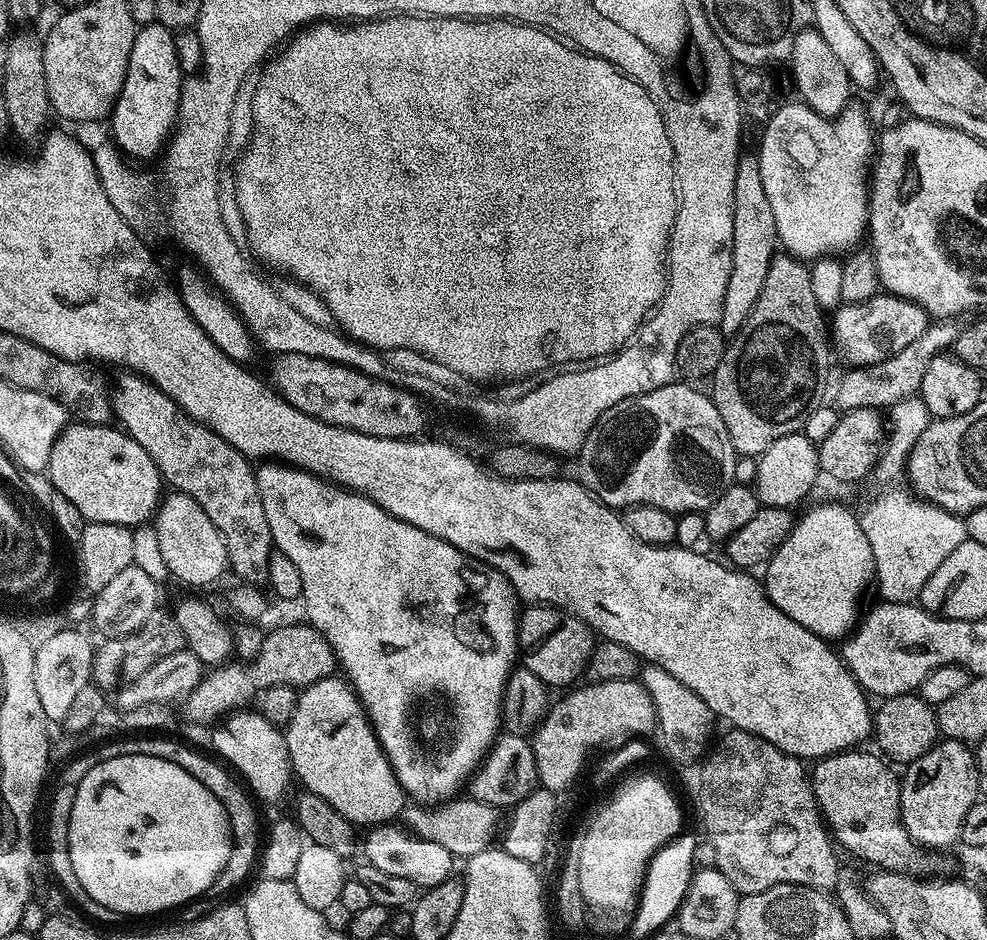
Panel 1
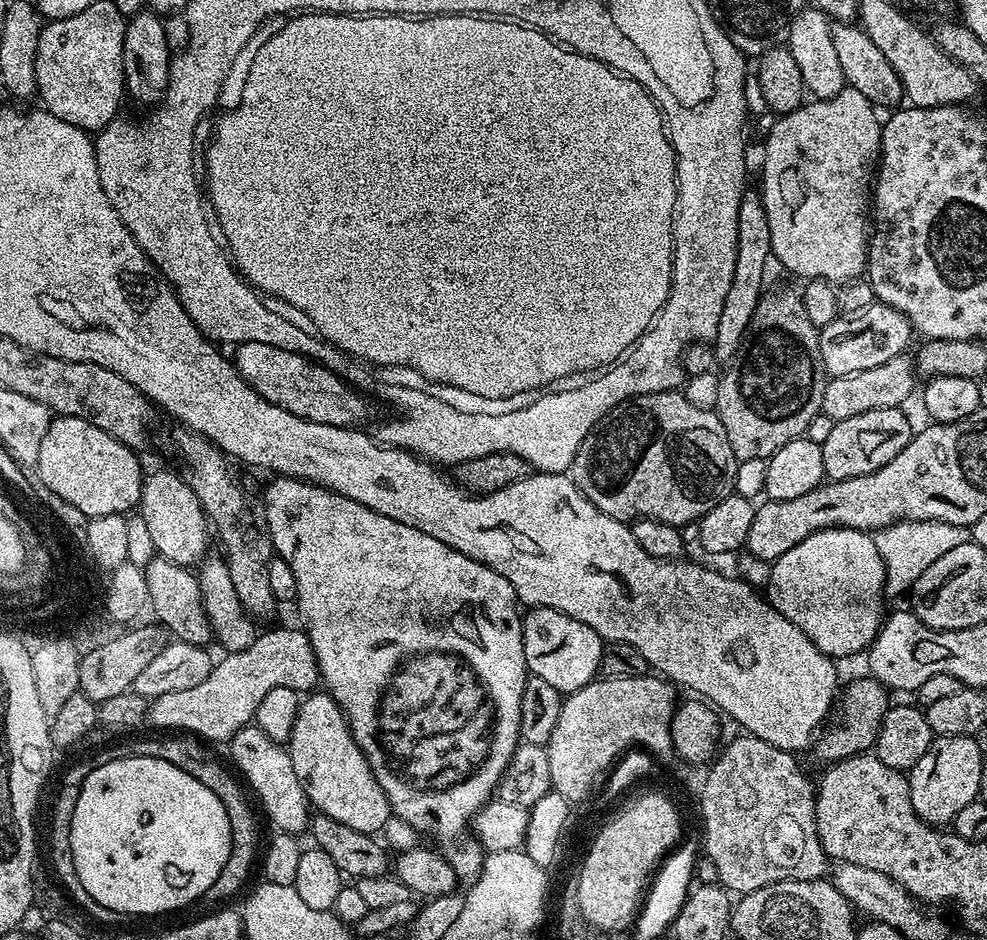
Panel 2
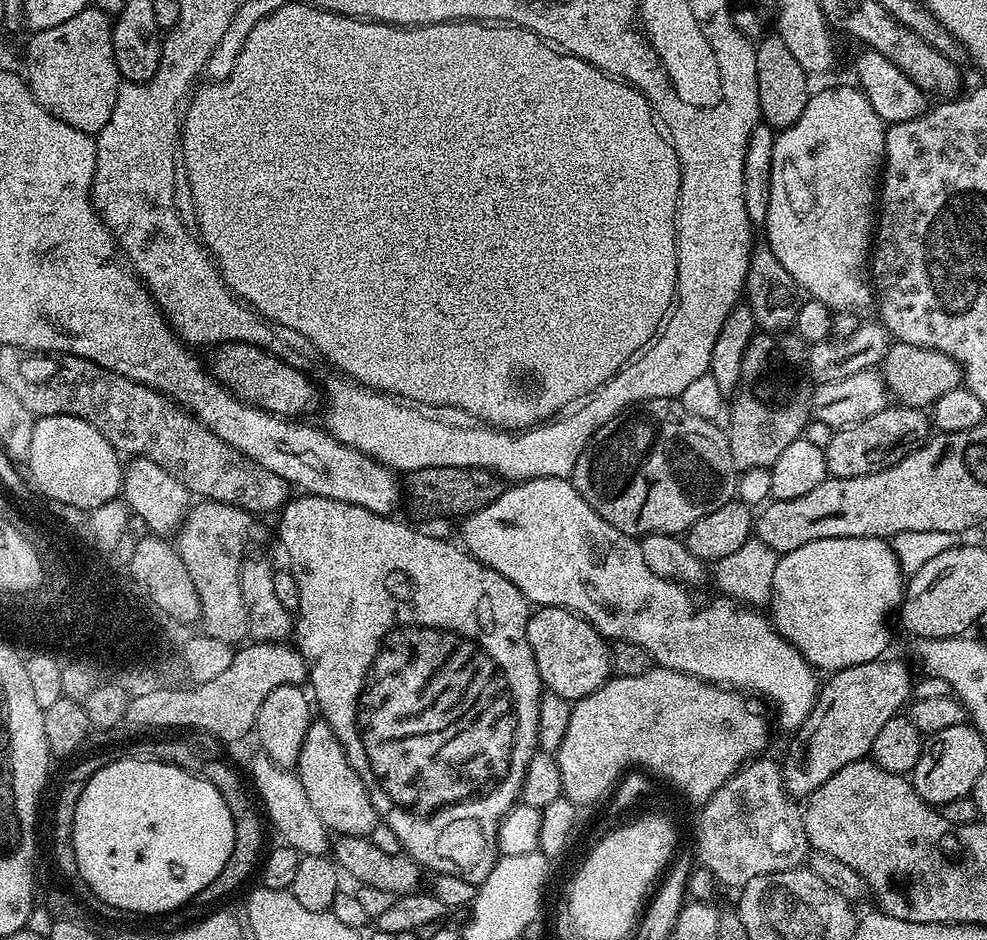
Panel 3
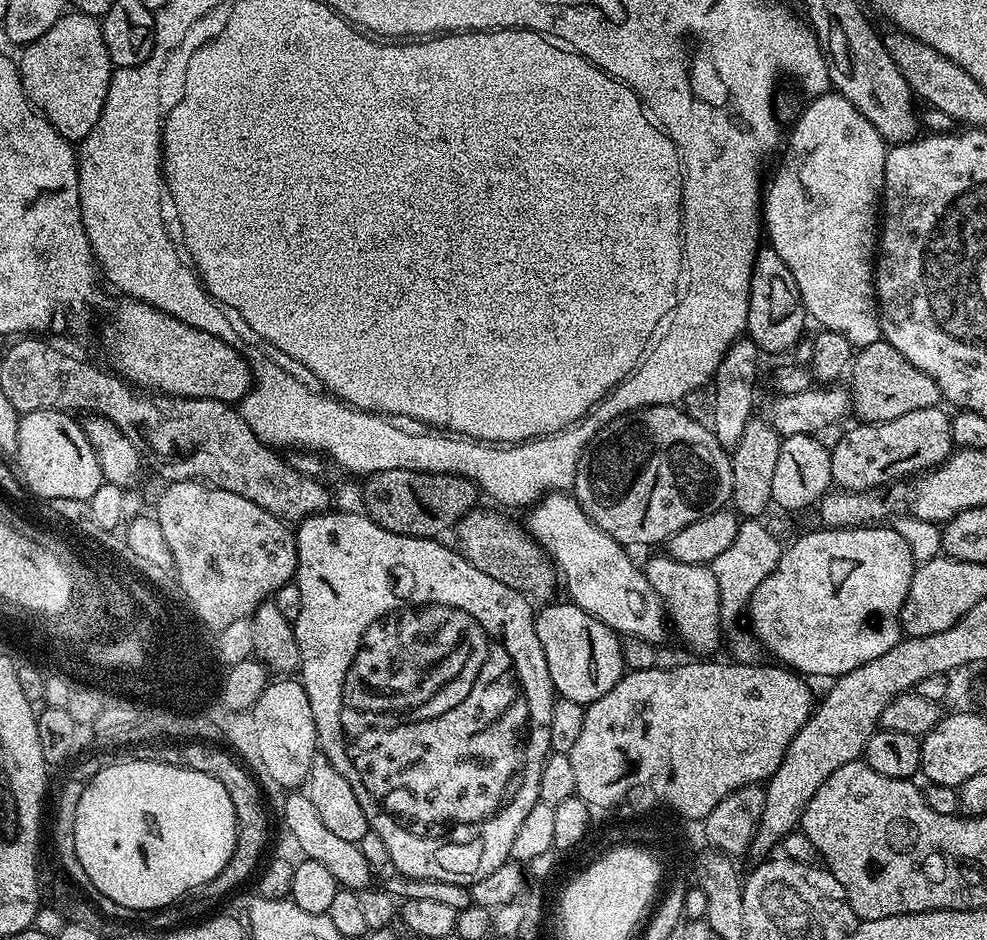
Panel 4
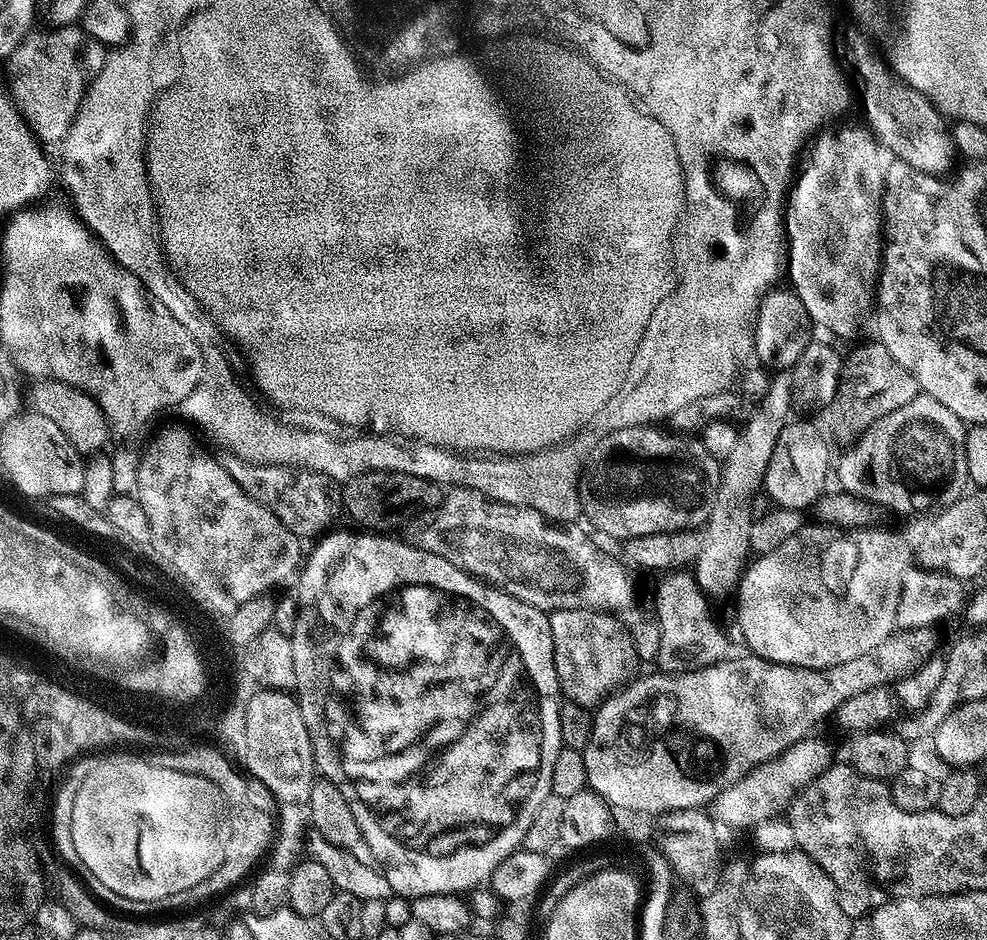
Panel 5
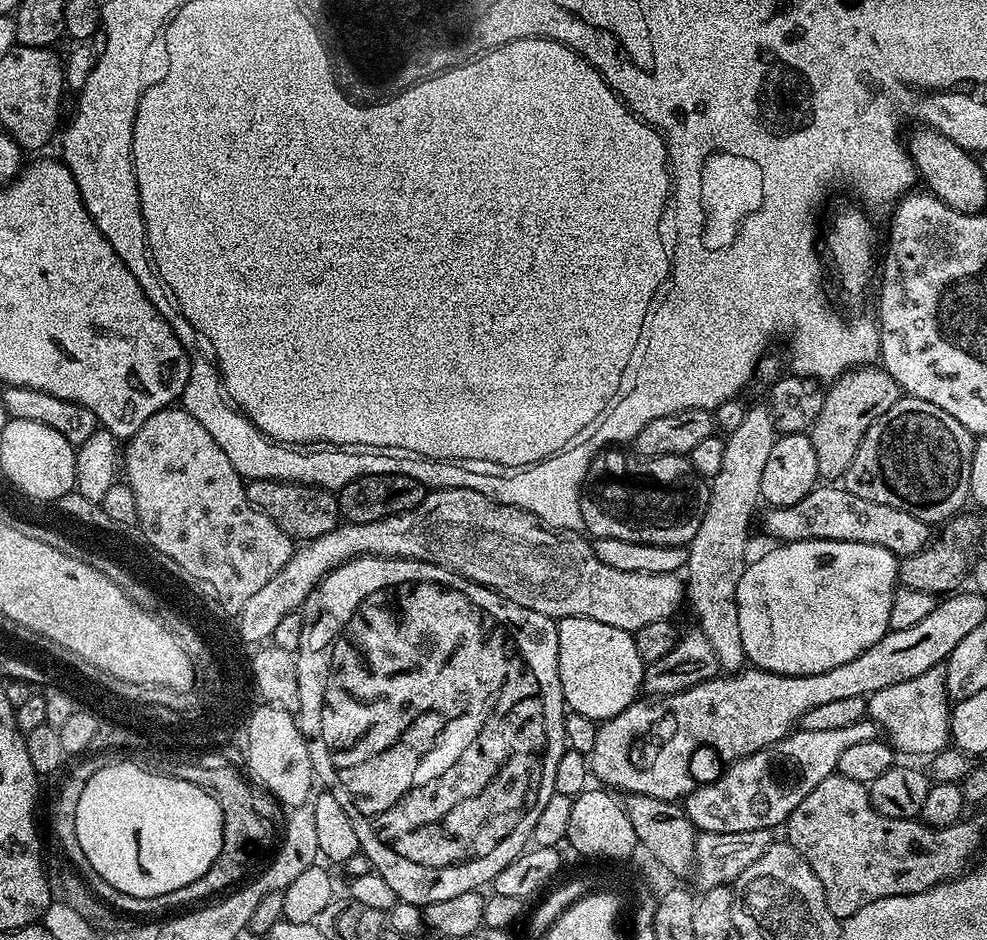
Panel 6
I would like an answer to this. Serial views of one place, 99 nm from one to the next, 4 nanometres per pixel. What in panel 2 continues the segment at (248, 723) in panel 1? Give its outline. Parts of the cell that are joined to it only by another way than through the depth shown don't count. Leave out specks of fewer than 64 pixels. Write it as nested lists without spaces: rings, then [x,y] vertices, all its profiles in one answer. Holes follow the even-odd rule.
[[[255,726],[244,728],[234,734],[230,741],[232,760],[240,767],[239,775],[246,781],[247,787],[256,791],[255,799],[260,799],[259,807],[264,807],[263,815],[273,824],[273,829],[281,832],[300,834],[310,824],[310,805],[308,796],[302,790],[302,782],[298,782],[298,774],[294,774],[294,762],[290,758],[284,744],[276,744],[262,734],[262,730]]]

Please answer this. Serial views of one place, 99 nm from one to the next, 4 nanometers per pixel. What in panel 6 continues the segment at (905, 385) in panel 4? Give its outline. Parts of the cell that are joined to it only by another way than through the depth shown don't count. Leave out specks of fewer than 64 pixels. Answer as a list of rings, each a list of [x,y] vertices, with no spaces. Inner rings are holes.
[[[880,366],[850,368],[827,385],[822,410],[819,411],[818,418],[810,431],[814,454],[818,454],[818,470],[825,481],[836,482],[843,477],[850,462],[854,462],[854,454],[858,454],[858,446],[866,430],[870,430],[872,423],[882,418],[882,414],[886,414],[886,410],[890,410],[890,406],[894,406],[894,402],[898,402],[901,395],[902,389],[896,385],[896,380]]]

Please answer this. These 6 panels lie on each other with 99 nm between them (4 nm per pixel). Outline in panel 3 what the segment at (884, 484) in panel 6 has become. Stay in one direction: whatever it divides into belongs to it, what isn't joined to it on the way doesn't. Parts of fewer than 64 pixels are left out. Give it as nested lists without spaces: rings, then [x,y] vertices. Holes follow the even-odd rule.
[[[887,406],[864,421],[833,431],[828,444],[823,445],[828,476],[854,478],[900,464],[902,458],[918,450],[929,439],[928,428],[930,429],[929,417],[921,409]]]

